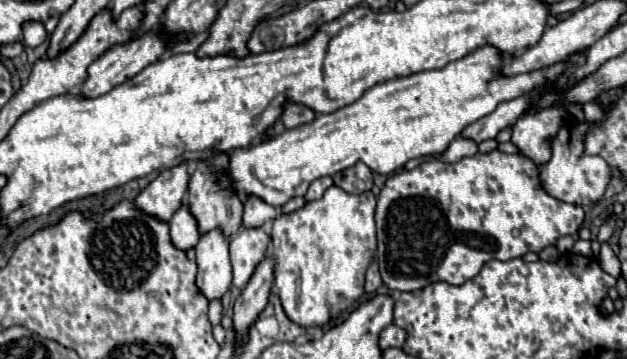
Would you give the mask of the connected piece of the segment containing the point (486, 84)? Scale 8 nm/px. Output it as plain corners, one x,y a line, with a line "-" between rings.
483,46
483,48
467,54
461,60
449,62
445,68
393,78
389,82
373,86
351,106
343,106
331,114
316,114
315,122
309,122
307,126
297,126
295,130
285,130
283,134
277,134
271,140
265,140
261,144
253,144
247,150
233,150
231,166
229,166
233,188
239,194
259,196
267,204
281,208
287,200
291,200
295,196
305,196
309,184
315,178
333,176
345,168
355,166
355,162
367,164
377,174
393,174
399,168
403,168
403,164
411,158
421,158
427,154
443,152
449,146
449,142
461,134
461,130
465,126
491,114
495,110
495,106
499,106
499,102
519,98
519,94
529,94
535,86
553,82
561,74
569,72
573,66
583,66
585,60
587,60
587,54
577,52
569,60
555,62
551,66
533,70
531,74
517,74
515,78
503,78
503,74
499,74
499,70
503,68
505,54
495,46

